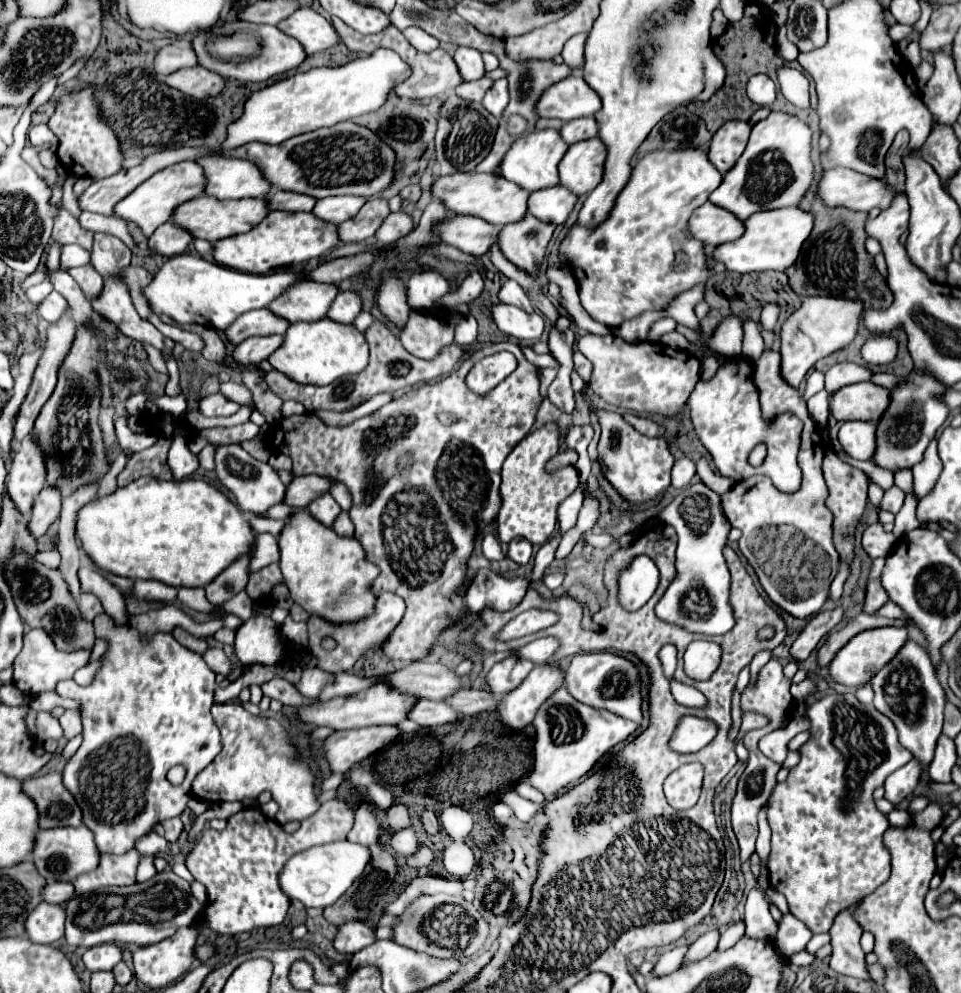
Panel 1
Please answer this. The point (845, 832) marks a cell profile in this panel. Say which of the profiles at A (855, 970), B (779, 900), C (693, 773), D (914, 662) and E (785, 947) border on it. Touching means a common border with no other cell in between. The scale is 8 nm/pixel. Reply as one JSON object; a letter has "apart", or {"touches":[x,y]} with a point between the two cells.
{"A":{"touches":[837,915]},"B":{"touches":[782,895]},"C":"apart","D":{"touches":[896,729]},"E":{"touches":[802,923]}}

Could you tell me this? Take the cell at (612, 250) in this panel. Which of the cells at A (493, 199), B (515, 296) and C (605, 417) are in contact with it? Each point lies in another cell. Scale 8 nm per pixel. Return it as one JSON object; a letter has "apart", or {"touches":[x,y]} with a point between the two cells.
{"A":"apart","B":"apart","C":"apart"}

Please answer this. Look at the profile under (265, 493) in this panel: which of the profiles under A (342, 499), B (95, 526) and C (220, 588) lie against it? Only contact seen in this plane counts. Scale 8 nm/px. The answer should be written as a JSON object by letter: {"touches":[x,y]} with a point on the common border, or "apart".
{"A":"apart","B":{"touches":[239,509]},"C":"apart"}

